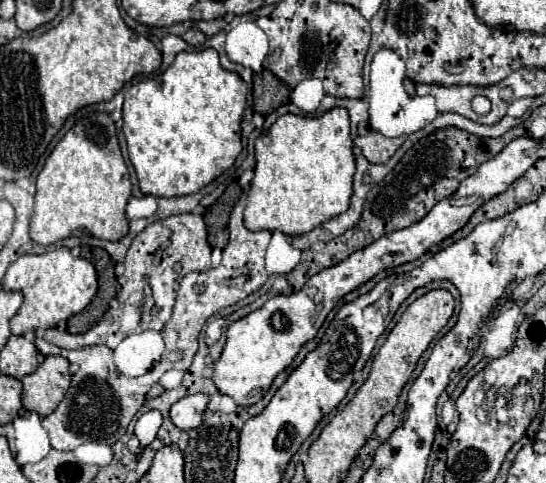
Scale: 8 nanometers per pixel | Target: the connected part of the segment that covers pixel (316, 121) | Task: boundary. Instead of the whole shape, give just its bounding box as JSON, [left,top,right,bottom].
[245,108,355,236]

